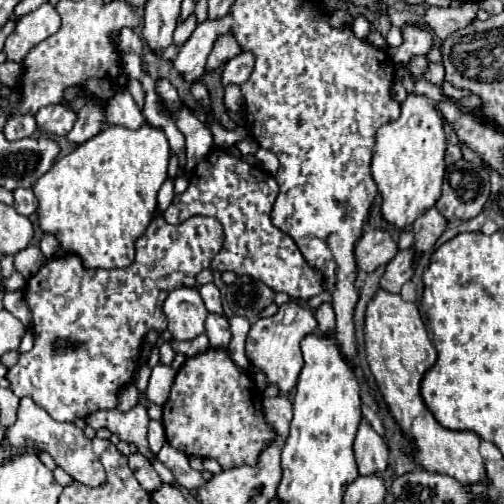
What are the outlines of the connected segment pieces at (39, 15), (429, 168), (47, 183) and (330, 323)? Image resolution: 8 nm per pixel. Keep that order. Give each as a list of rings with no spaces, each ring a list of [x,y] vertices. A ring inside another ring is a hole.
[[[42,3],[38,9],[22,15],[4,43],[4,53],[8,61],[20,63],[26,53],[54,35],[60,29],[60,17],[50,3]]]
[[[408,95],[402,103],[402,113],[396,121],[382,125],[376,133],[372,159],[372,177],[382,195],[382,213],[394,227],[408,227],[418,215],[434,207],[444,181],[446,135],[442,117],[426,95]]]
[[[106,125],[96,137],[78,145],[72,153],[58,159],[54,167],[42,175],[34,185],[38,199],[38,223],[40,229],[60,239],[60,245],[80,255],[86,267],[126,267],[134,261],[134,241],[146,231],[156,209],[156,195],[168,179],[170,145],[166,135],[152,125],[140,129],[128,129],[122,125]]]
[[[324,303],[320,309],[316,309],[316,319],[318,319],[318,327],[324,335],[332,335],[334,331],[334,311],[330,303]]]

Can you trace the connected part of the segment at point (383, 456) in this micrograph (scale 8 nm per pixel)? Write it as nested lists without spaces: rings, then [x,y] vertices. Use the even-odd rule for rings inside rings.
[[[362,419],[356,439],[354,439],[354,455],[358,463],[360,475],[380,473],[388,465],[388,449],[382,437],[370,427],[366,419]]]

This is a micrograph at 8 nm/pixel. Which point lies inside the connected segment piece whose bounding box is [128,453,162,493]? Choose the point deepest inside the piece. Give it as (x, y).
(143, 471)

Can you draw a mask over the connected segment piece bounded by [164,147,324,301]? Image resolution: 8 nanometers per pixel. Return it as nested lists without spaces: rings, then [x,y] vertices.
[[[214,147],[194,169],[190,185],[182,195],[176,195],[164,211],[170,225],[180,225],[194,215],[212,215],[220,219],[226,235],[226,245],[212,259],[212,271],[232,271],[236,275],[250,275],[266,283],[272,291],[282,291],[292,299],[304,299],[324,291],[322,277],[314,271],[290,235],[282,233],[270,223],[270,211],[278,195],[276,179],[258,165],[250,165],[222,147]]]

